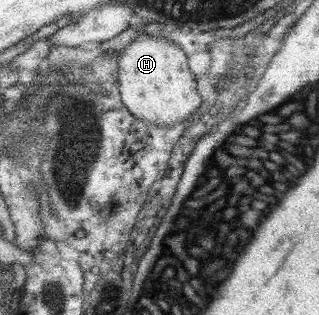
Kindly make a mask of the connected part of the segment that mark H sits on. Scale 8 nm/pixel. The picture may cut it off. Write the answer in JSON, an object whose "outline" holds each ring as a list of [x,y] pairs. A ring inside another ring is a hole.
{"outline":[[[144,34],[130,43],[118,57],[120,62],[120,95],[124,105],[138,117],[156,125],[182,123],[202,106],[196,95],[196,79],[186,67],[184,51],[176,41],[164,35]]]}

